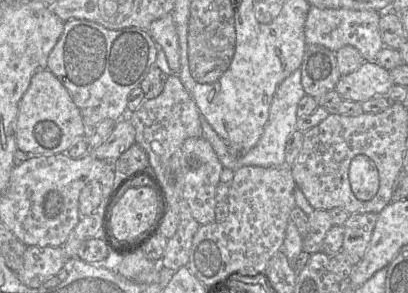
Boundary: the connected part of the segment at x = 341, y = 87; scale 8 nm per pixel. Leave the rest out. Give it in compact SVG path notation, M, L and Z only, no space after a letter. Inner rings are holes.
M364 61L354 72L341 76L334 90L343 100L362 103L375 96L384 96L392 85L388 70L376 62Z

